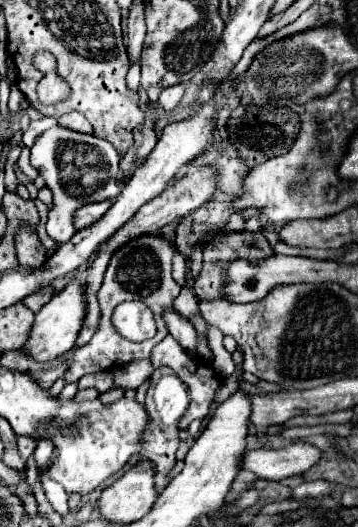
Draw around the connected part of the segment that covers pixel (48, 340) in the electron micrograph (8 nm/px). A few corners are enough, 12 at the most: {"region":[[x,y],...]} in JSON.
{"region":[[75,277],[35,315],[35,361],[71,351],[87,309]]}

